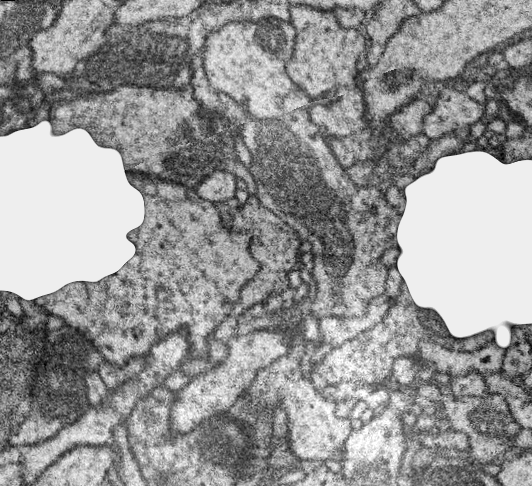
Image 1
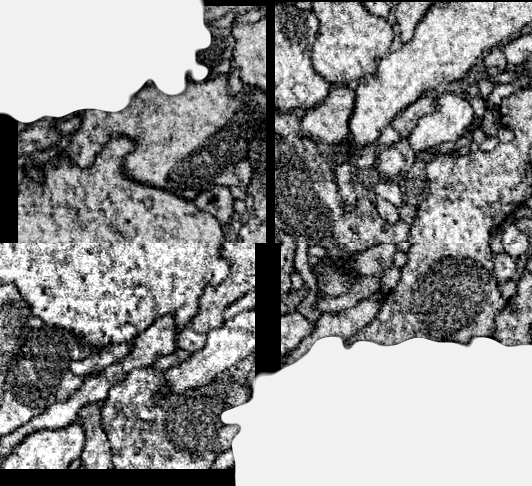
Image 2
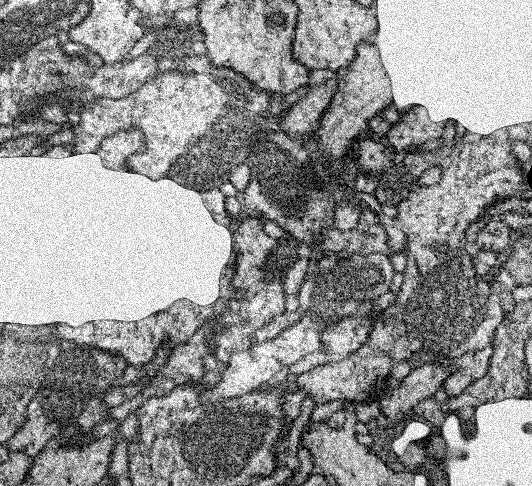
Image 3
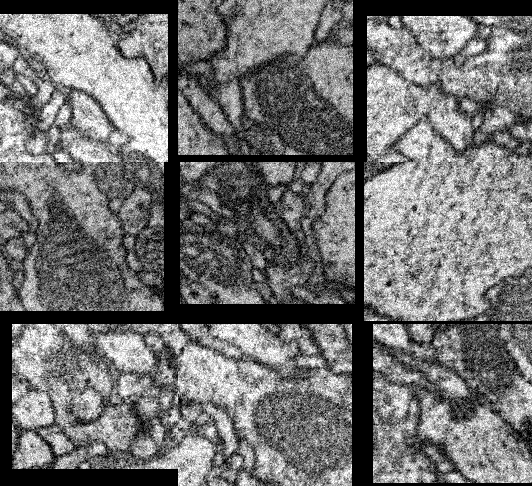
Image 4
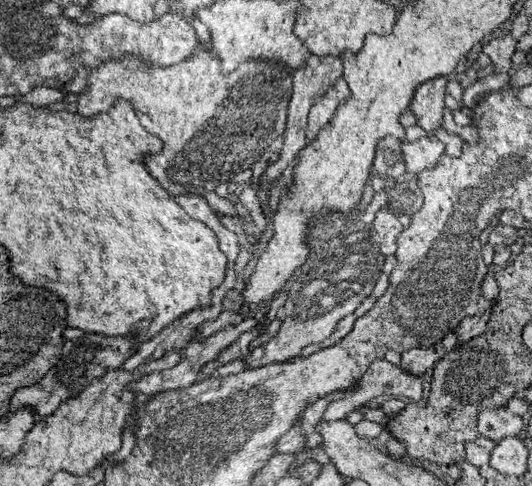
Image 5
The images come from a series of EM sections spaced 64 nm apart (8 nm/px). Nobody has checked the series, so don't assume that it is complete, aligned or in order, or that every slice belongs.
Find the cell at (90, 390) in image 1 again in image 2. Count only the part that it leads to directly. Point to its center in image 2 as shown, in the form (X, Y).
(70, 384)

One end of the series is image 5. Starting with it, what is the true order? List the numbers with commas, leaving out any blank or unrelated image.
5, 4, 3, 2, 1

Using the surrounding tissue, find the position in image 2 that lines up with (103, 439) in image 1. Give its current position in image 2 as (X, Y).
(70, 426)

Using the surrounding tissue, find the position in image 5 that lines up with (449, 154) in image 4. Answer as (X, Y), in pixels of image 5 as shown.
(92, 131)

